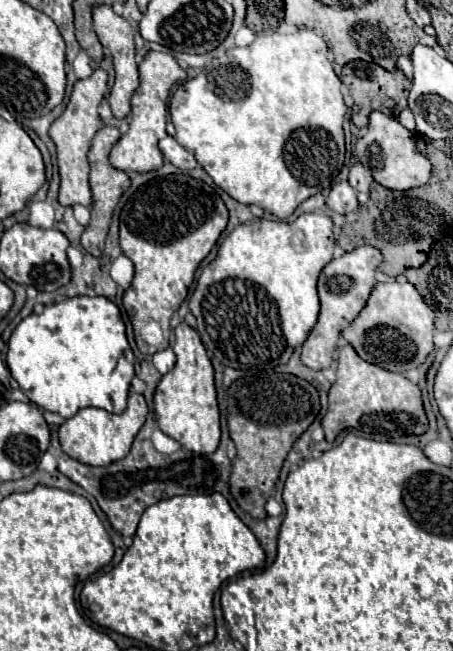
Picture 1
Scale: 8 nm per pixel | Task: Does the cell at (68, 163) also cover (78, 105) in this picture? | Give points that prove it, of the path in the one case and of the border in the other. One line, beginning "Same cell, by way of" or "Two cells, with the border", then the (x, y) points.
Same cell, by way of (72, 126)

